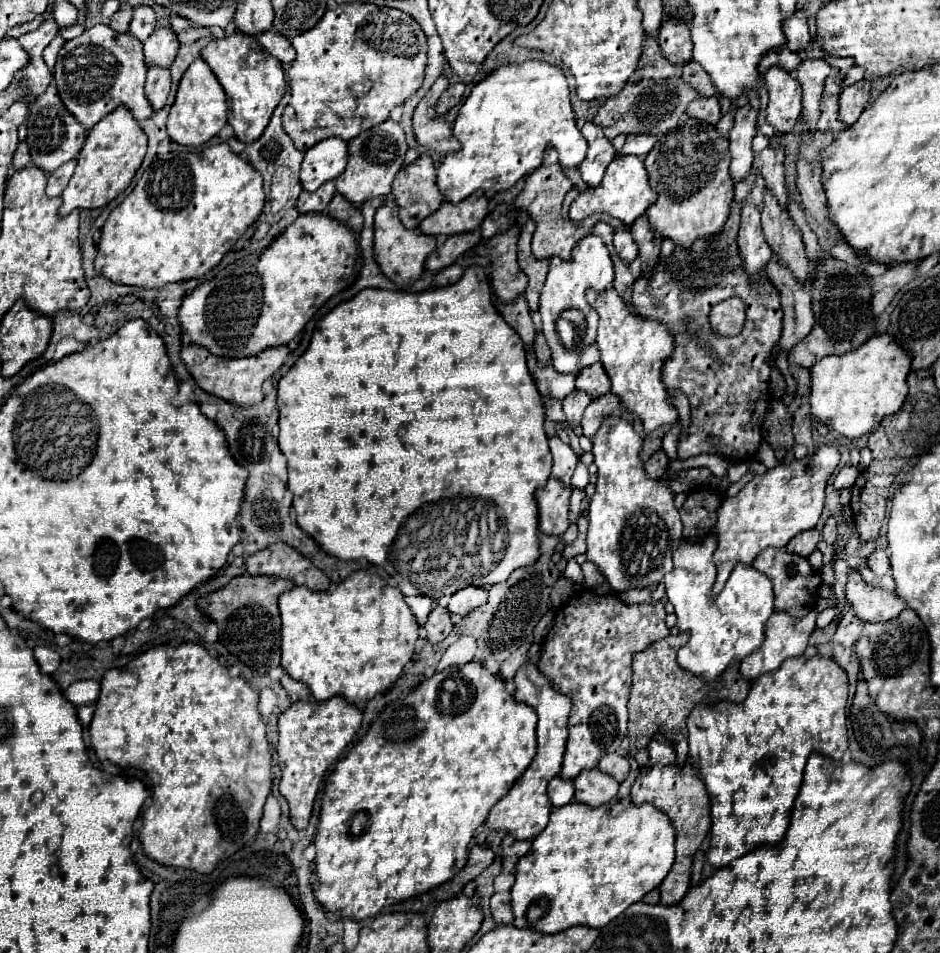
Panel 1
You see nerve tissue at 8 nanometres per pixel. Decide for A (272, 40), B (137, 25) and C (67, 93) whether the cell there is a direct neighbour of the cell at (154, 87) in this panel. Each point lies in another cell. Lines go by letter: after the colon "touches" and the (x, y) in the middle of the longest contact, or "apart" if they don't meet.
A: apart
B: apart
C: touches (145, 93)

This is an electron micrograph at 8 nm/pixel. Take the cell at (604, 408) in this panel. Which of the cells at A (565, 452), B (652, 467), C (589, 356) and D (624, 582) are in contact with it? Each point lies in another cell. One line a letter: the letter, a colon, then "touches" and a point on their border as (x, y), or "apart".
A: apart
B: apart
C: apart
D: touches (601, 423)

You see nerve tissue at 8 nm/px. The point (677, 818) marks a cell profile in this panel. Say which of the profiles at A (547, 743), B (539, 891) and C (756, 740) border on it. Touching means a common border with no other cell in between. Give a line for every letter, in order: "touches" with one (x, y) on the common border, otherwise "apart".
A: apart
B: touches (673, 828)
C: touches (705, 790)

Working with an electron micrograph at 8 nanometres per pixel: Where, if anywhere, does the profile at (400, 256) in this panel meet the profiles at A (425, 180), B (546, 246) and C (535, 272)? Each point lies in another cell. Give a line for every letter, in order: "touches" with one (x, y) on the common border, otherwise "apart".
A: touches (400, 218)
B: apart
C: apart

